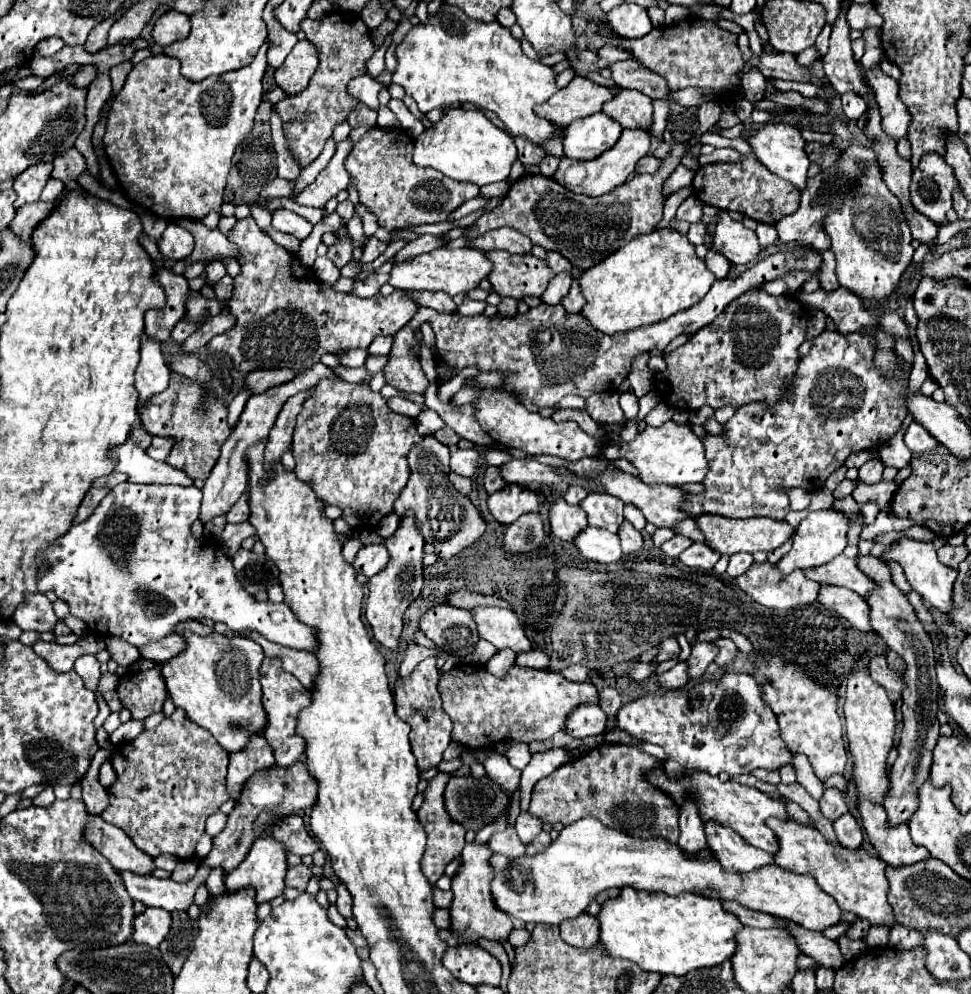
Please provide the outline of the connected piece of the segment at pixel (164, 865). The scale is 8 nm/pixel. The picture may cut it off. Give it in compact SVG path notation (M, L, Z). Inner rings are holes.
M161 854L154 858L155 867L172 872L176 864L178 862L178 858L171 854Z

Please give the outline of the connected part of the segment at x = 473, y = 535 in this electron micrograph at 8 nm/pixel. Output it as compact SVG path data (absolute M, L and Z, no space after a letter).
M423 437L411 451L411 479L395 501L395 513L405 515L407 509L413 509L417 531L423 535L425 543L435 547L435 555L441 559L453 559L467 547L471 547L483 533L485 521L479 515L477 507L469 501L469 497L457 493L447 475L449 475L449 449L441 445L435 437Z

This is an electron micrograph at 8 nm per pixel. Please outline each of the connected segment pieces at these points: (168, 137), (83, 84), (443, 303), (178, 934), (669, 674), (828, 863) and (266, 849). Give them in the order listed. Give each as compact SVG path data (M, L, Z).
M267 43L259 49L251 65L227 75L207 77L199 83L183 79L179 73L179 61L163 53L151 55L131 69L121 93L115 97L109 109L103 135L107 159L119 179L121 189L131 201L147 207L147 211L163 219L203 219L209 211L221 213L231 159L239 143L251 133L253 119L261 103L261 79L267 69L265 53Z
M81 65L79 71L73 73L73 77L71 77L71 85L87 89L95 79L97 79L97 67L95 65Z
M405 291L409 297L413 297L415 303L431 307L431 309L439 309L439 311L455 311L457 305L453 303L453 299L449 299L449 295L443 293L419 293L419 291Z
M175 911L175 913L171 913L171 919L173 919L171 931L163 939L159 949L161 949L163 961L171 967L173 975L177 975L195 945L195 937L199 933L199 923L197 923L197 919L191 919L187 915L187 911Z
M677 663L669 671L661 673L657 679L659 679L659 685L663 689L681 689L689 683L689 665L687 663Z
M771 817L767 819L767 825L779 837L779 851L775 855L775 863L779 867L799 875L813 875L819 887L837 901L841 911L851 911L857 917L867 919L871 925L893 927L895 915L893 907L887 903L889 883L885 879L885 861L869 855L863 849L837 849L817 829L805 827L797 821L779 821Z
M273 837L271 839L255 839L253 847L249 849L243 863L237 869L233 869L231 873L227 873L225 891L227 893L237 893L237 891L243 891L243 889L255 889L257 905L269 903L271 899L275 899L277 895L283 893L285 871L287 871L287 855L283 851L283 847L279 847L279 843Z

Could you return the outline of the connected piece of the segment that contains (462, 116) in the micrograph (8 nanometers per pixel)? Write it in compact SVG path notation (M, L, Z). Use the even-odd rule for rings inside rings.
M451 109L445 113L443 121L435 123L431 129L425 129L423 135L415 139L413 163L419 167L431 167L455 181L475 183L479 187L497 183L509 177L511 165L517 159L517 147L513 139L495 127L481 111L463 111ZM435 133L441 133L441 143L435 143Z

